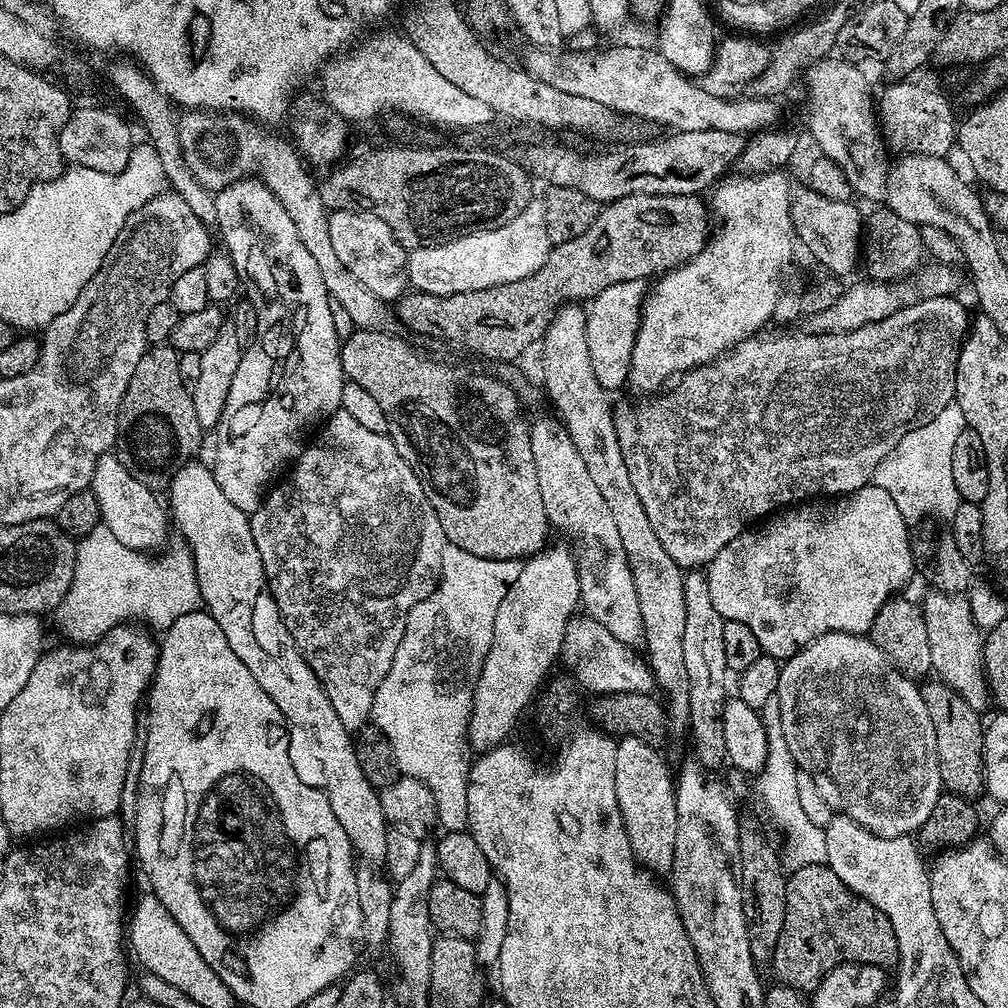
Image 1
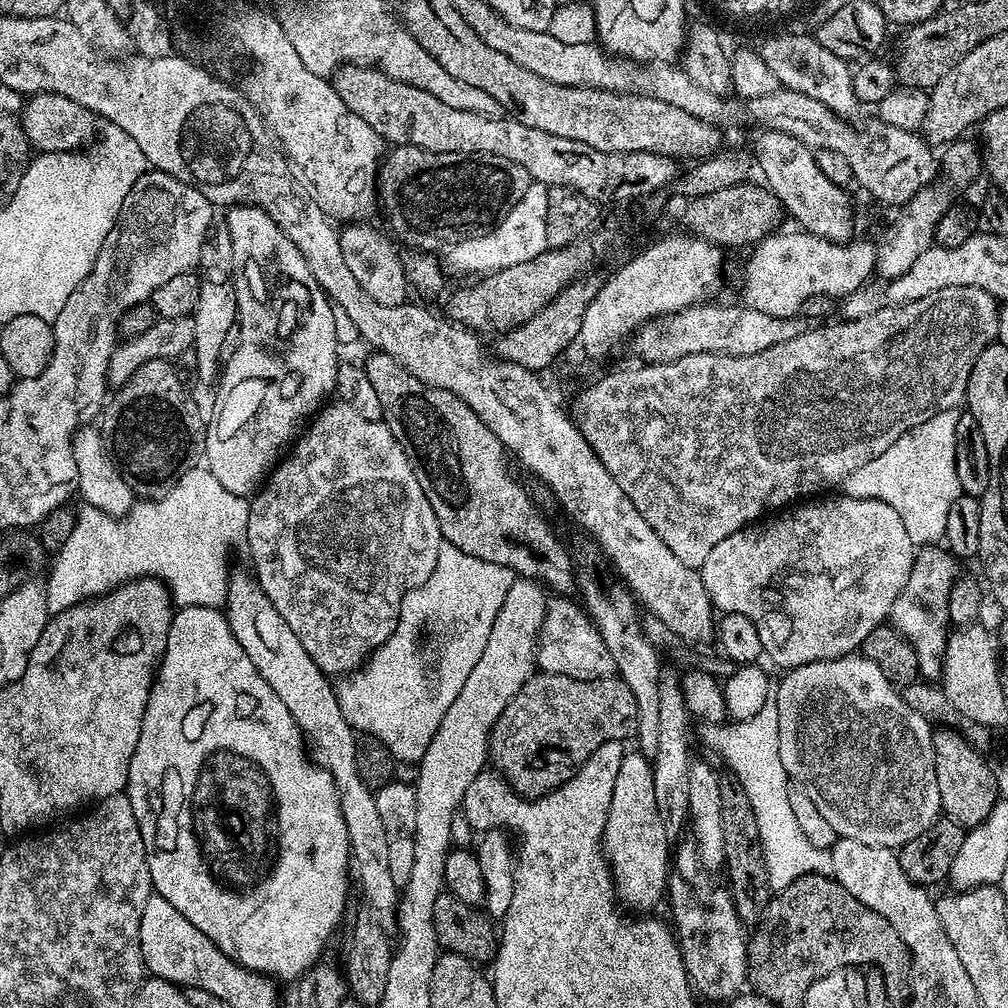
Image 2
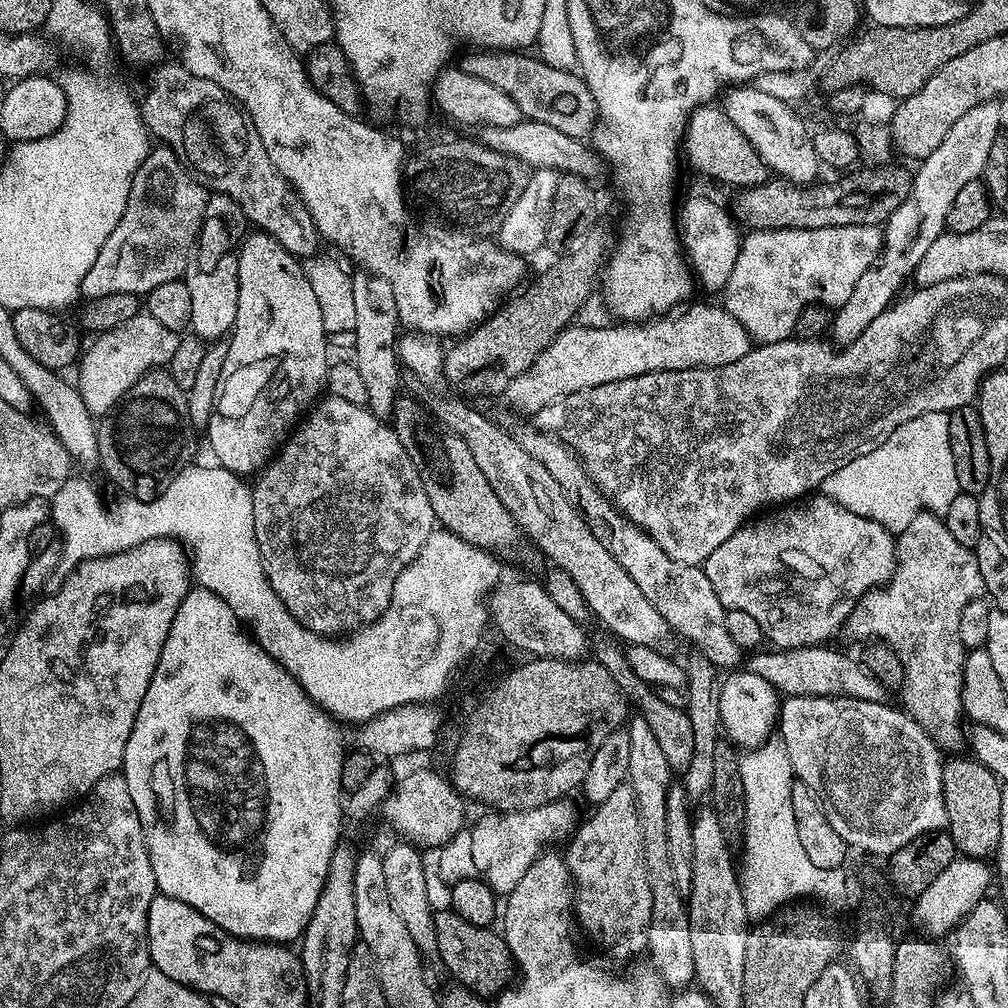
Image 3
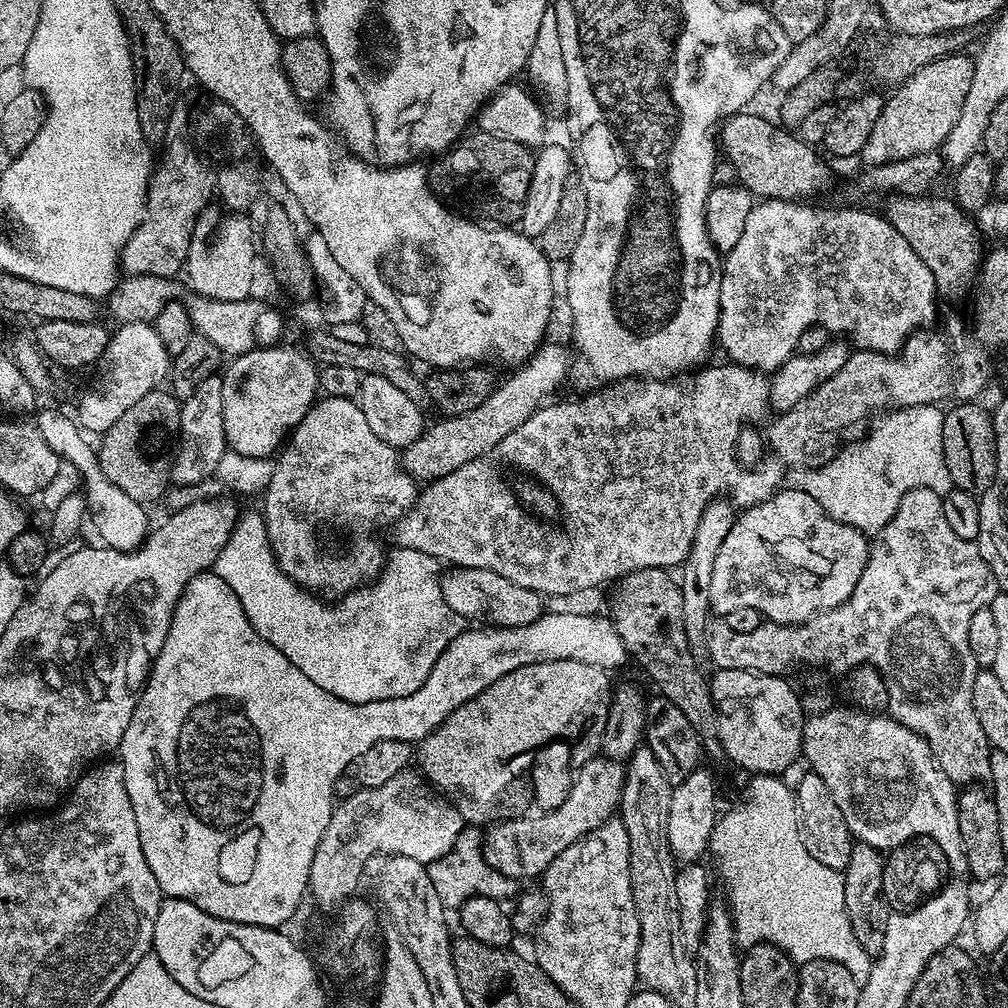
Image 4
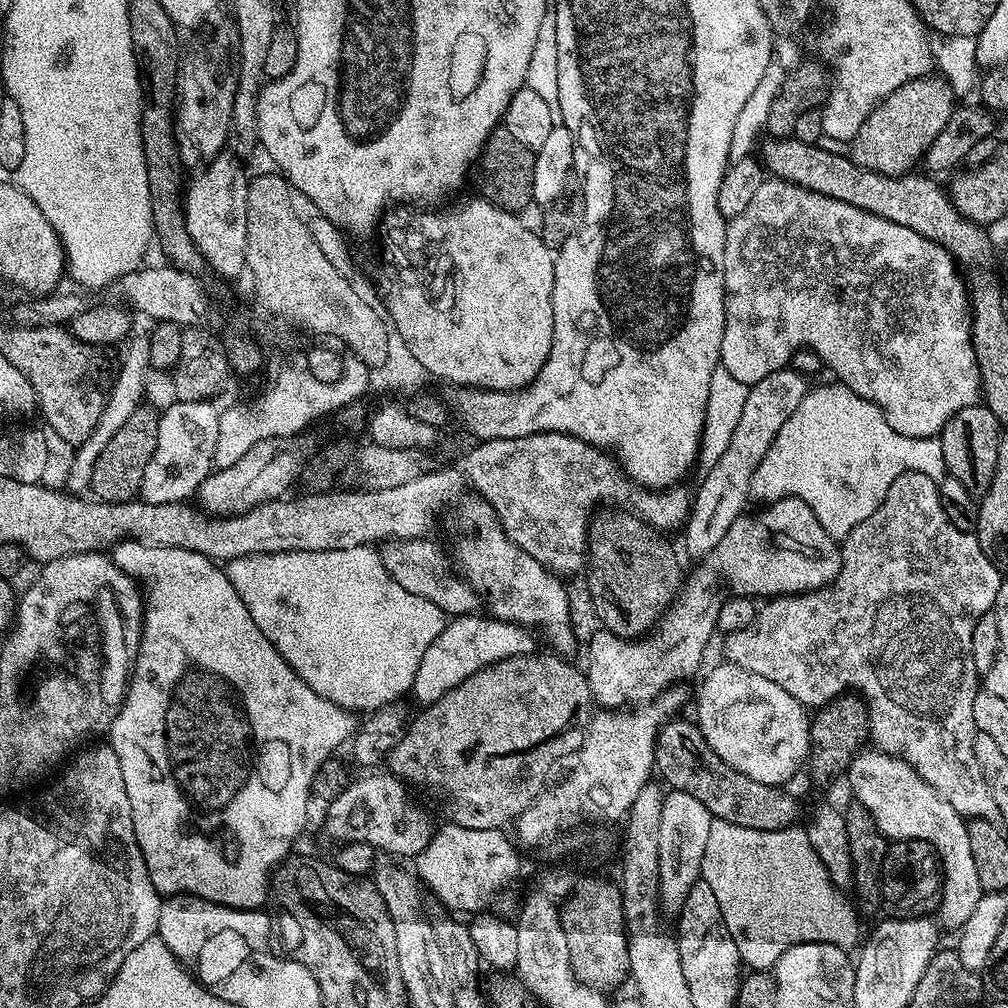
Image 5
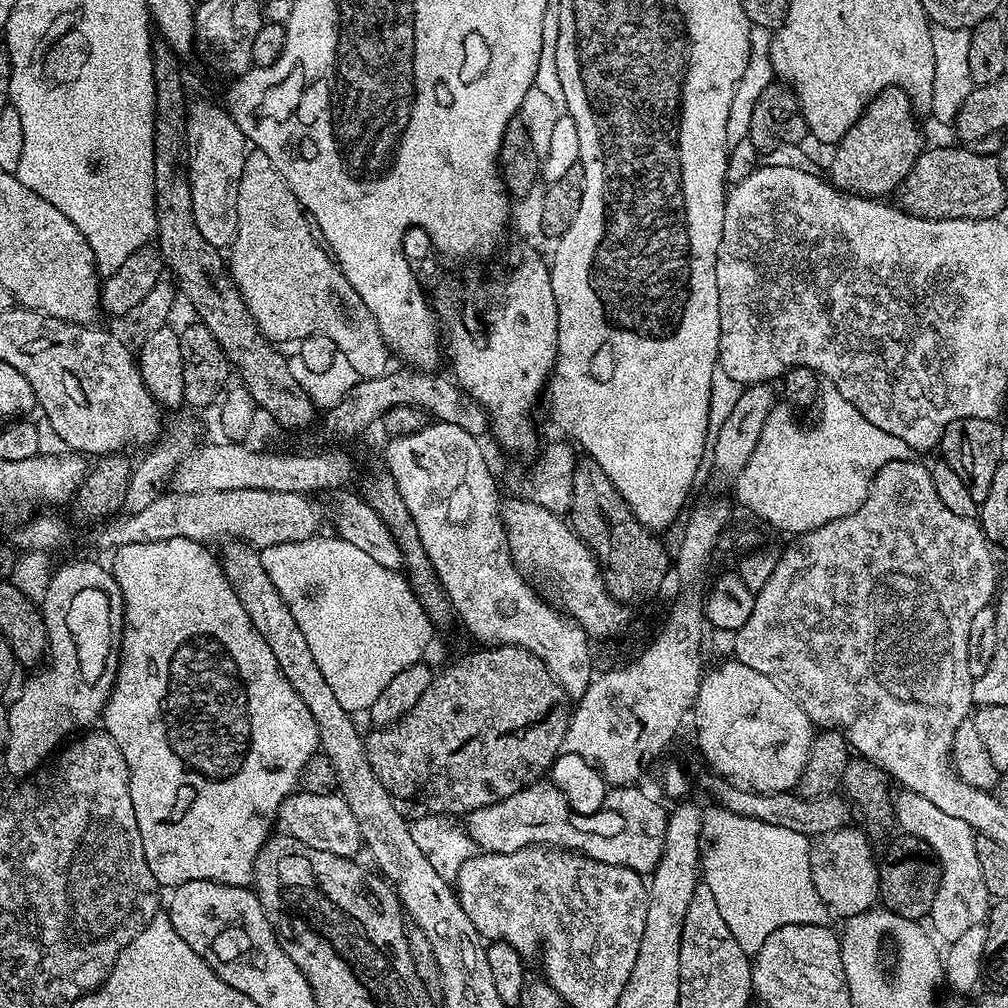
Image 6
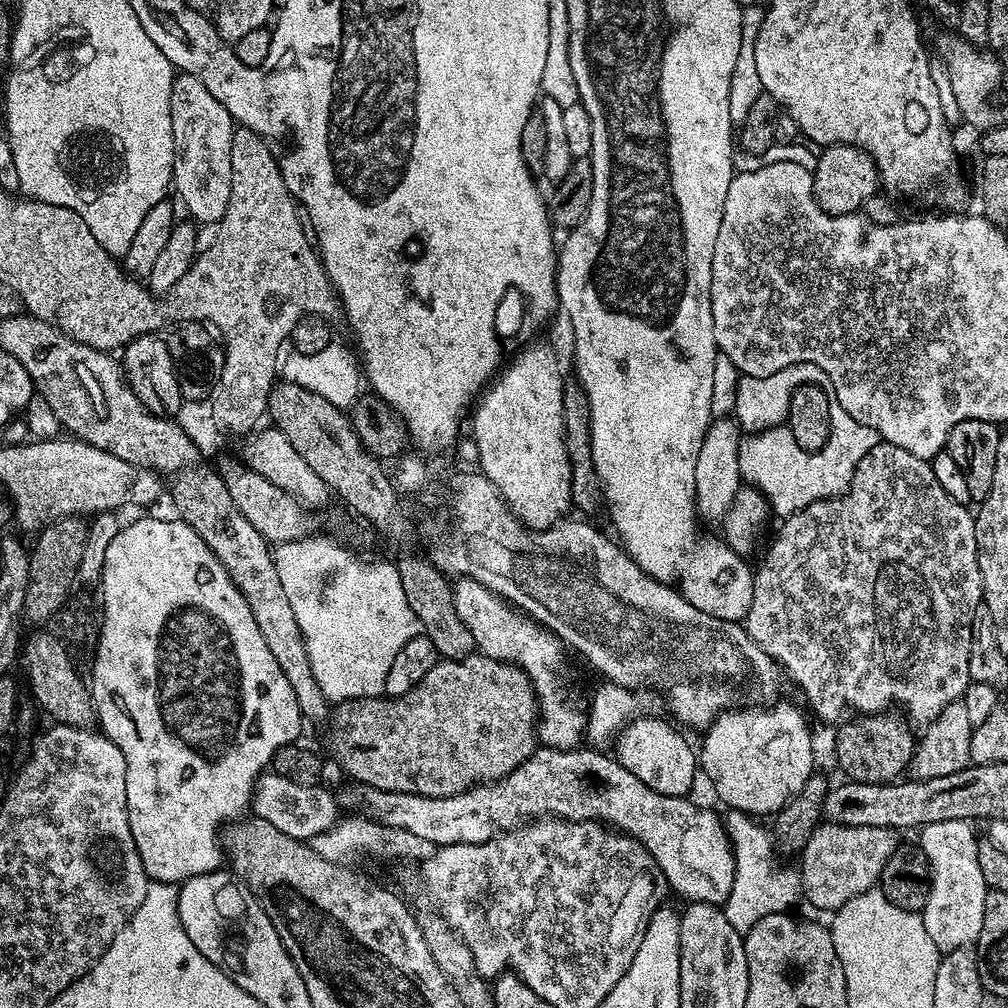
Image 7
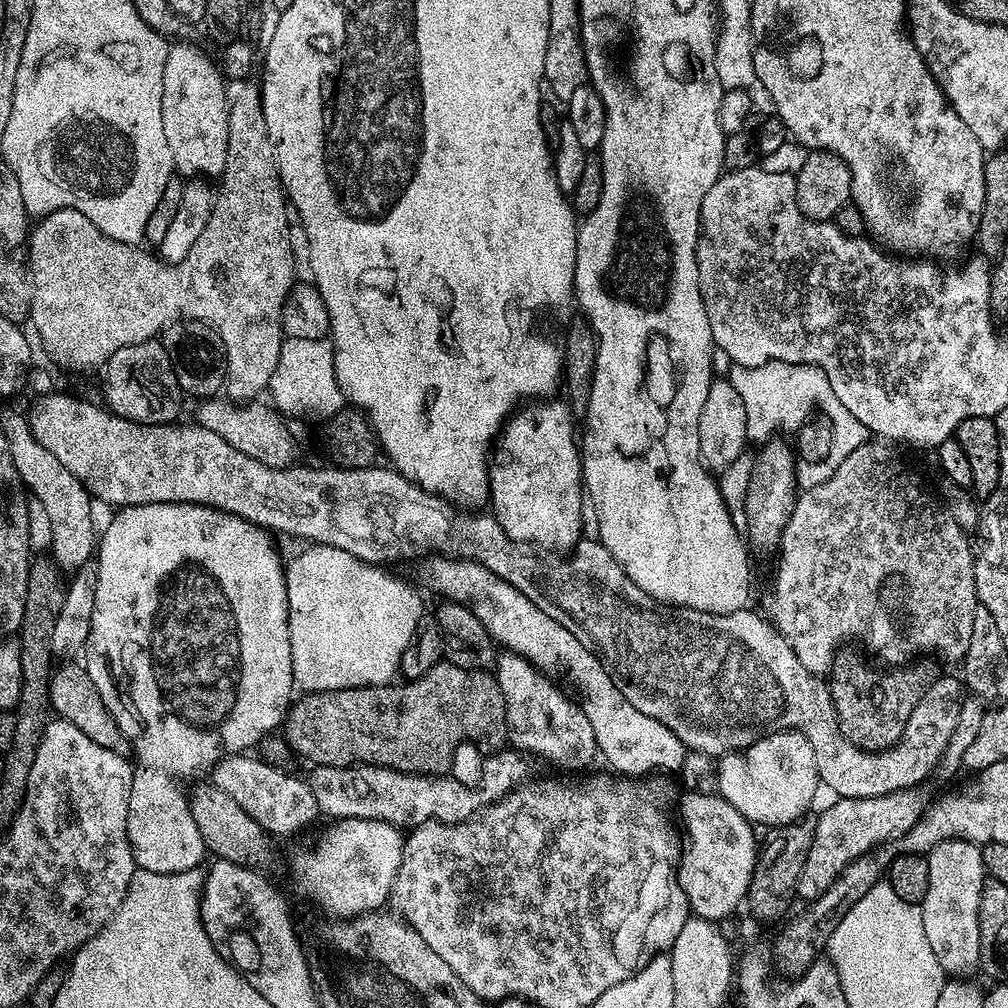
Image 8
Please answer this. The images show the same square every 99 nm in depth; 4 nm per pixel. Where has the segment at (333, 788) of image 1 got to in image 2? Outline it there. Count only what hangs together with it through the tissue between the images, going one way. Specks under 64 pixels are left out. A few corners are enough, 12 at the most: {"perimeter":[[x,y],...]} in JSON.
{"perimeter":[[251,571],[229,575],[238,646],[332,775],[351,871],[395,929],[390,835],[358,774],[358,736]]}

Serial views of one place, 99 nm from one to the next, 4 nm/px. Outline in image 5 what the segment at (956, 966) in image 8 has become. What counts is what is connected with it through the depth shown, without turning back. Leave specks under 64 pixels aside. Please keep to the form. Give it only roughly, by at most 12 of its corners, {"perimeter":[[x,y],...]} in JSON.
{"perimeter":[[861,750],[846,781],[886,838],[942,865],[939,923],[963,928],[982,889],[960,816],[899,756]]}

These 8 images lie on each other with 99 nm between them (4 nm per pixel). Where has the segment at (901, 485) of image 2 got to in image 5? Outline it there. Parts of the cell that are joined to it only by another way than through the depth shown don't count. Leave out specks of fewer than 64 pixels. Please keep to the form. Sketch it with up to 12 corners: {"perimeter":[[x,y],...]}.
{"perimeter":[[839,382],[809,387],[756,463],[840,542],[907,472],[945,475]]}

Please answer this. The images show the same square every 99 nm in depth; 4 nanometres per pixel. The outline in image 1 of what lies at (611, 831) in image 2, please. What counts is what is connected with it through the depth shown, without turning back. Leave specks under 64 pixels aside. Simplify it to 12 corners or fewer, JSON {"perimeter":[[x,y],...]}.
{"perimeter":[[616,740],[614,790],[632,853],[671,873],[676,786],[657,749]]}

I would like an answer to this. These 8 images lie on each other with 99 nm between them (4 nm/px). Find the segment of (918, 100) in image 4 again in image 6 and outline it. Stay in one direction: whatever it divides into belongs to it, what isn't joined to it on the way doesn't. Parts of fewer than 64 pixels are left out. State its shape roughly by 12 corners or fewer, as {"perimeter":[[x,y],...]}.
{"perimeter":[[882,89],[835,145],[831,183],[891,197],[926,148],[907,92]]}

